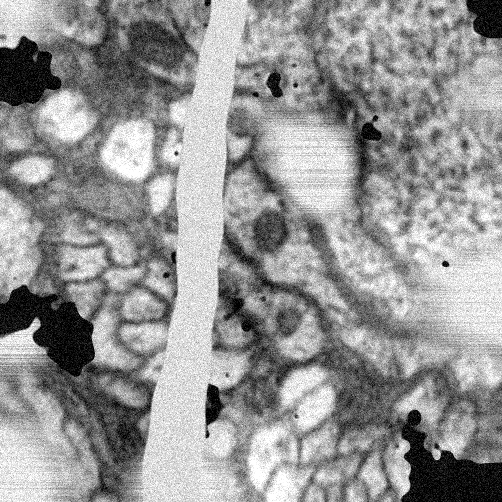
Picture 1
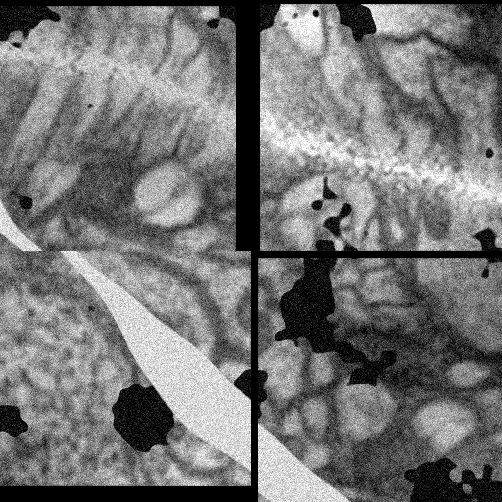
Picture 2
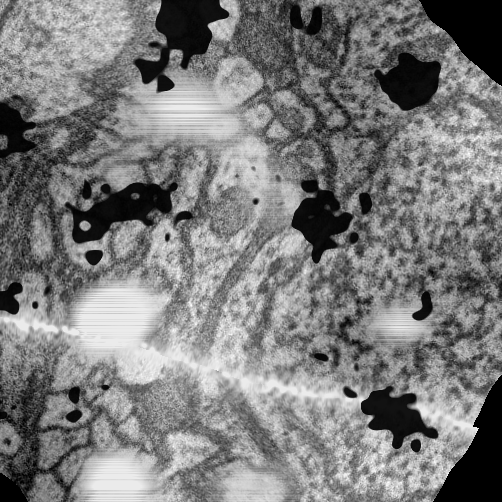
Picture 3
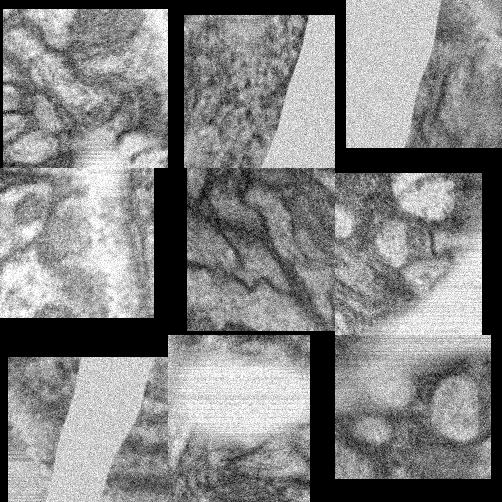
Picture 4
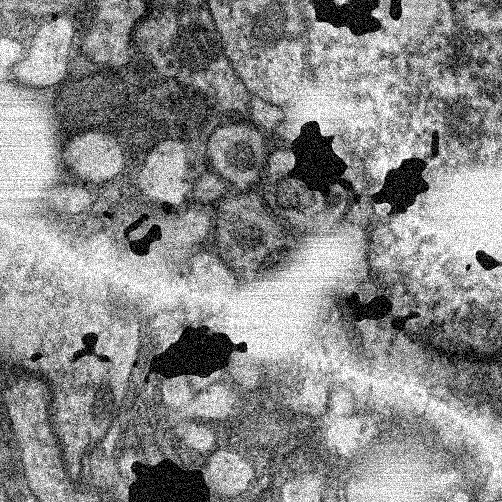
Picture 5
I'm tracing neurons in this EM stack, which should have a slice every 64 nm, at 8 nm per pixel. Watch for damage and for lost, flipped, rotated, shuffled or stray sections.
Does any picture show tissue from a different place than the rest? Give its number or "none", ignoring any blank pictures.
none

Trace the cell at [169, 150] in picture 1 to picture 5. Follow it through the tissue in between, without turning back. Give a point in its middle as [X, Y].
[209, 188]

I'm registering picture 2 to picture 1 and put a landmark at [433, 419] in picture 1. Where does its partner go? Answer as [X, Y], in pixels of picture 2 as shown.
[38, 168]

